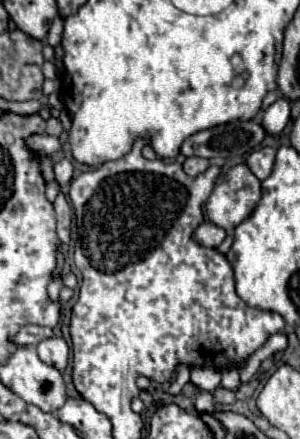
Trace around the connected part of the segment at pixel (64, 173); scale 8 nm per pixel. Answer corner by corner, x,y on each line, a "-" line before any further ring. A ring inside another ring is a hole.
66,157
58,159
54,163
54,173
56,173
56,181
60,183
60,187
66,187
72,179
72,163

